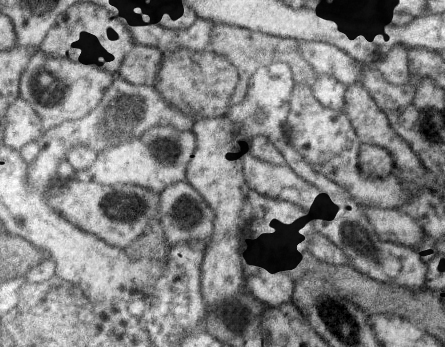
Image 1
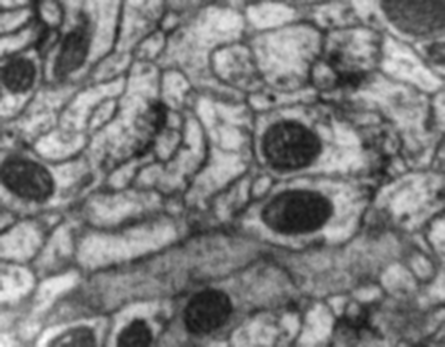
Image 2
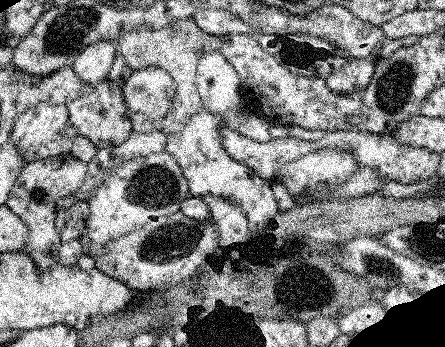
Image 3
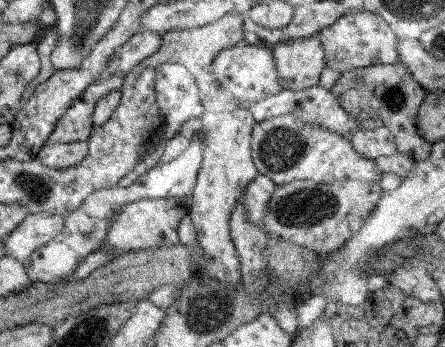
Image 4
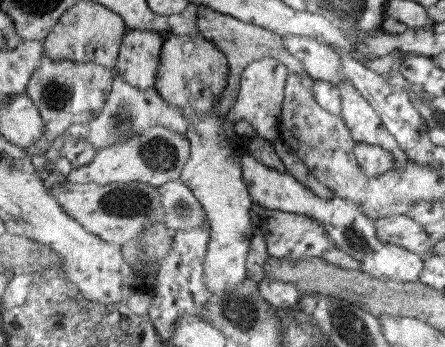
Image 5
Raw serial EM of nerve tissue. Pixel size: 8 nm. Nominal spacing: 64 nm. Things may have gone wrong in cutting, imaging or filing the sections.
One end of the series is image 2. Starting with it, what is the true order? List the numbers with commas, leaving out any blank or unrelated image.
2, 3, 4, 5, 1

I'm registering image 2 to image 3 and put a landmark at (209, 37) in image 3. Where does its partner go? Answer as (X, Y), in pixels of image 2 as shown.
(161, 56)

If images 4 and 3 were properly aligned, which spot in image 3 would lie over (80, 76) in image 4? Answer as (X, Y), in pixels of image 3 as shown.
(296, 18)

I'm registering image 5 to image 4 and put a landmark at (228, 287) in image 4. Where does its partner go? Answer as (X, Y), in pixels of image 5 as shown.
(220, 285)

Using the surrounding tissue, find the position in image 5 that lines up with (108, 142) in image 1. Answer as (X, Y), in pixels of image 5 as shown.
(108, 147)

